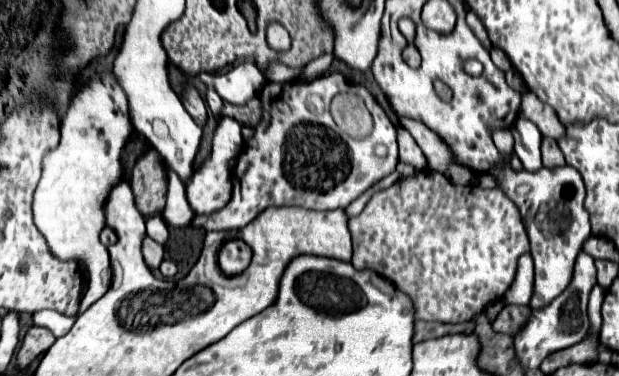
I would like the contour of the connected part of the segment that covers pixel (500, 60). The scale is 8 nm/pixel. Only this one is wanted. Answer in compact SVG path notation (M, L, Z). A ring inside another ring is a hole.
M494 46L494 48L490 50L490 56L492 56L492 62L494 62L500 70L504 70L504 72L506 72L506 70L510 70L510 66L512 66L512 64L508 62L508 56L506 56L500 48L496 48L496 46Z

